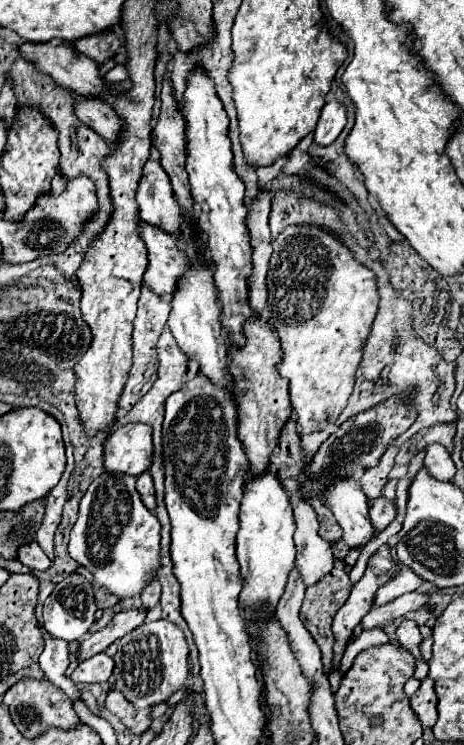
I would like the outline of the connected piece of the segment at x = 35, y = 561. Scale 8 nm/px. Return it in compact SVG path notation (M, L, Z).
M31 542L31 544L25 544L19 548L19 556L17 560L33 570L49 570L51 562L49 558L45 556L45 552L41 550L41 546L37 542Z

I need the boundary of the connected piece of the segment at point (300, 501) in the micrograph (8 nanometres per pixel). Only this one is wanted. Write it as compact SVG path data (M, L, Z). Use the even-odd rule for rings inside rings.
M291 496L291 506L295 512L295 546L297 546L297 568L305 586L319 582L333 568L333 550L327 540L319 536L317 514L307 498Z

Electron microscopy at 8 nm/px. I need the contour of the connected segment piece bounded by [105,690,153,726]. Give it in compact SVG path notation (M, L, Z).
M111 690L105 702L105 708L111 710L125 726L149 726L151 724L151 706L149 708L135 708L119 690Z

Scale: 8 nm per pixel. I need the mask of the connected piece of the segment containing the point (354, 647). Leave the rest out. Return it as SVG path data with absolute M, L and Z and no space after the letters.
M377 628L363 630L355 638L355 642L351 642L347 646L347 652L343 654L343 660L341 660L341 672L345 674L351 668L351 664L353 664L353 660L355 660L357 654L361 654L361 652L365 652L369 648L375 648L375 646L383 646L383 644L389 644L389 636L387 636L385 630L381 630L381 628L379 630Z

